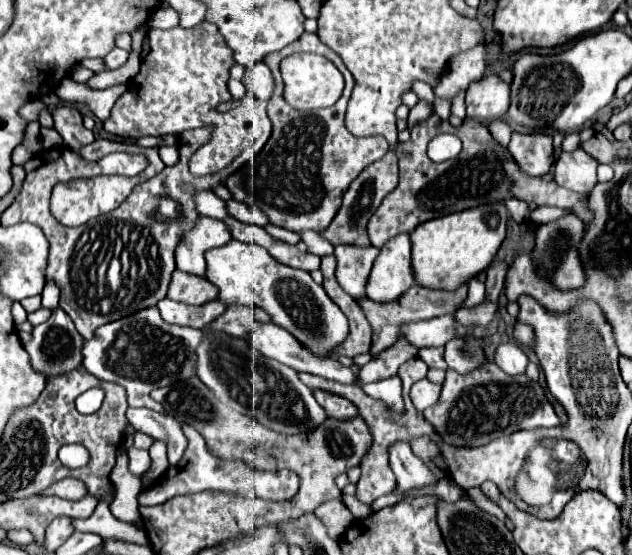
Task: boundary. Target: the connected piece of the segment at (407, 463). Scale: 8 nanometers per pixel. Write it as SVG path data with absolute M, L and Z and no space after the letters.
M394 442L390 446L388 458L390 458L390 468L396 474L398 484L396 484L394 494L382 496L382 498L376 499L376 502L372 502L372 510L381 510L400 502L402 492L406 492L406 490L426 486L426 484L436 484L436 476L424 466L424 462L420 458L416 458L412 454L412 450L406 442Z

